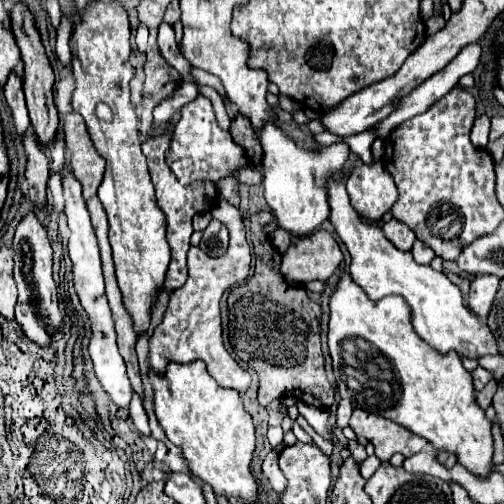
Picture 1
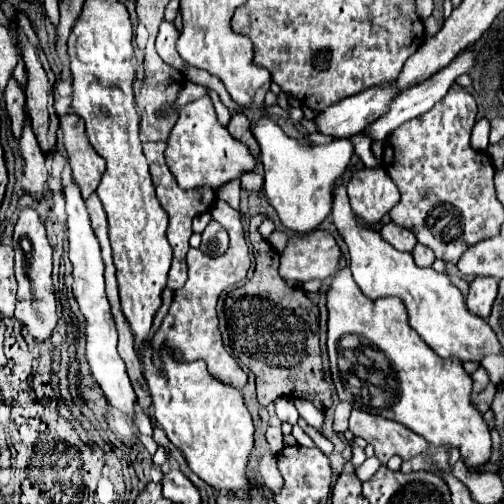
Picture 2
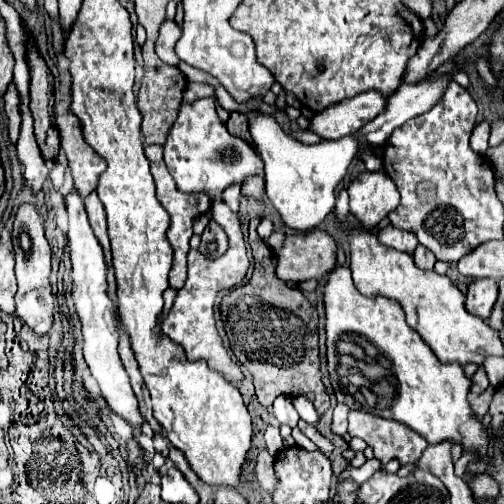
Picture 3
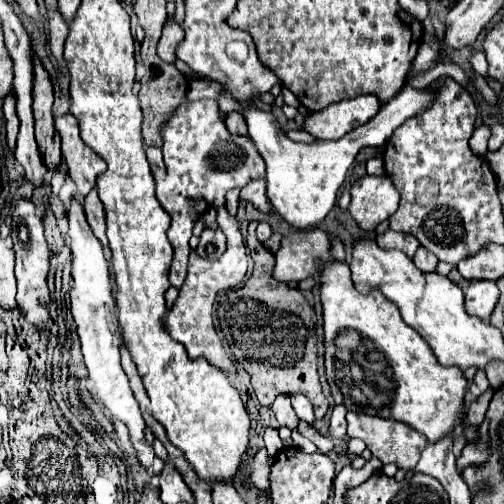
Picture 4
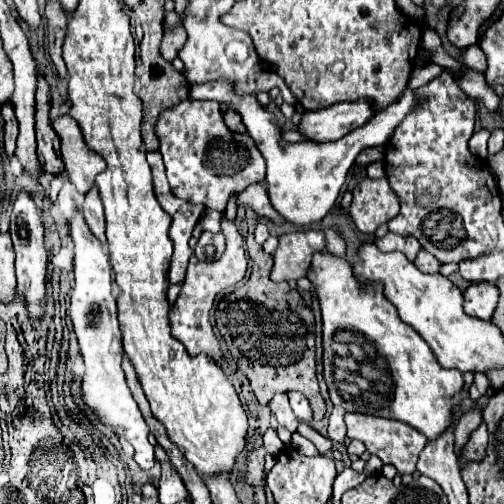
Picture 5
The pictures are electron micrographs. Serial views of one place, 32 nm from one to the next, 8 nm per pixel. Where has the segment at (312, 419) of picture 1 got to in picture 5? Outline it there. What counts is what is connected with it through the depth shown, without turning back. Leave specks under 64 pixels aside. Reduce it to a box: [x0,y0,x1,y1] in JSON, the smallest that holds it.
[288,392,312,422]

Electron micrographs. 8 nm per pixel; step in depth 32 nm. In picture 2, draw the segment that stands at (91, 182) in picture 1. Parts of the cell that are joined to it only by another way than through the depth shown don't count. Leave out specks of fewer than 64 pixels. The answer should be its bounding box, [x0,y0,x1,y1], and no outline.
[60,114,106,198]

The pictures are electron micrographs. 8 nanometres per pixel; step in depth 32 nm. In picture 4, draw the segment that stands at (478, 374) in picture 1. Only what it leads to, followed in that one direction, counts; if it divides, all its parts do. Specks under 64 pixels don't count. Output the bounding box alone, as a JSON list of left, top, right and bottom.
[470,370,490,398]

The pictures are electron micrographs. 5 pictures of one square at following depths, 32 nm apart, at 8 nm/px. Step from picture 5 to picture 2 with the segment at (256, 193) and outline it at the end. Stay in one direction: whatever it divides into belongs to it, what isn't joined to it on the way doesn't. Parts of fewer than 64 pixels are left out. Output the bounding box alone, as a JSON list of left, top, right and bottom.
[240,172,262,192]

